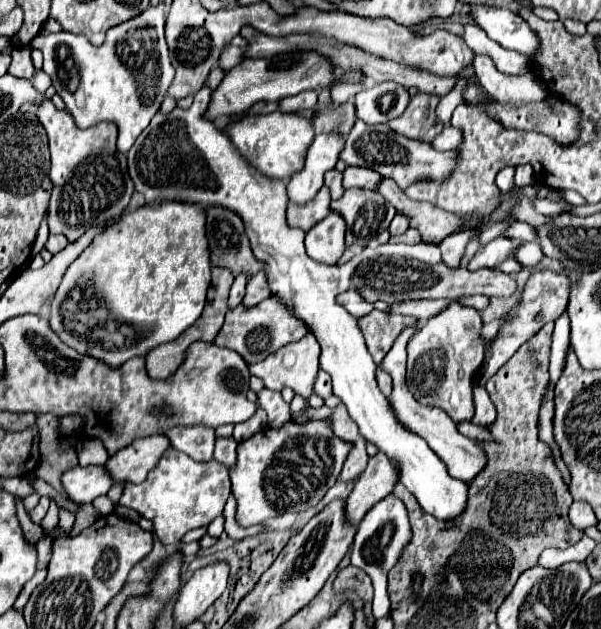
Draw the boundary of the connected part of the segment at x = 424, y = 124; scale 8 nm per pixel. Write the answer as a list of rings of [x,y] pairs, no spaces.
[[[417,93],[409,101],[405,113],[389,121],[389,127],[395,133],[405,135],[405,137],[419,139],[419,141],[431,141],[443,129],[443,123],[435,117],[437,103],[439,103],[439,97]]]

